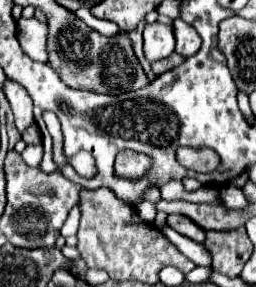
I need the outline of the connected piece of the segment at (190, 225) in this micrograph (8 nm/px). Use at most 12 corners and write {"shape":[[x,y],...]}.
{"shape":[[169,215],[167,225],[177,233],[203,243],[205,229],[189,217]]}

